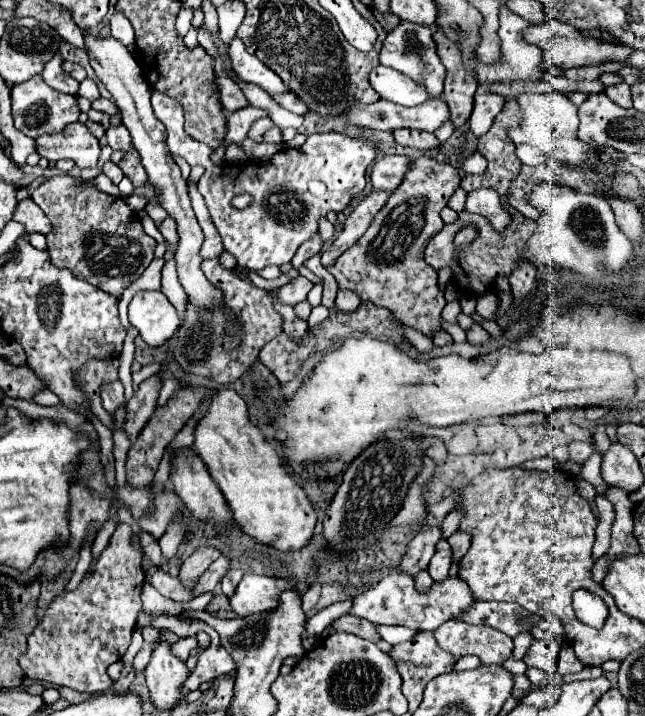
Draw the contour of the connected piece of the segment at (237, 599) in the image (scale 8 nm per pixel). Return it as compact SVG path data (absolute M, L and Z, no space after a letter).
M245 574L233 596L229 596L227 600L235 614L249 616L263 610L273 610L277 606L279 592L283 592L289 586L291 582L283 582L279 578Z

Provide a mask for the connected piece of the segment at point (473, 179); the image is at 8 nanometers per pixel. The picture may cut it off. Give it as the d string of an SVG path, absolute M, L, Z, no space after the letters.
M511 100L511 102L507 102L507 104L503 106L503 112L495 118L491 130L479 138L479 148L477 148L477 150L487 158L489 166L487 166L487 170L485 170L483 174L467 174L467 176L463 178L463 182L461 182L461 188L463 188L463 190L493 188L493 190L501 192L501 196L503 196L503 194L509 194L511 182L513 182L513 180L519 176L519 172L521 172L521 160L519 160L517 154L515 154L515 144L513 144L513 142L509 140L509 136L507 136L507 126L513 126L513 128L521 126L521 118L523 118L523 112L521 112L521 108L519 108L519 104L517 104L515 100Z

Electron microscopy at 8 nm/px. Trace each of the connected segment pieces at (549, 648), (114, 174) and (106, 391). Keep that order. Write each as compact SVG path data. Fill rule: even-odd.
M533 640L527 654L523 656L523 662L531 668L547 672L553 678L557 674L557 656L559 644L555 640Z
M105 162L105 166L103 166L103 174L105 174L105 176L109 176L113 184L119 184L119 182L121 182L121 178L123 178L121 168L119 168L117 164L113 164L113 162Z
M111 382L111 384L105 384L101 388L101 400L103 400L103 408L107 412L115 412L117 408L121 408L125 402L125 390L123 390L123 384L121 382Z

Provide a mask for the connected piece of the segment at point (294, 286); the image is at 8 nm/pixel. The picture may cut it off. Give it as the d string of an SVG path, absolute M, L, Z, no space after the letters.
M299 276L299 278L295 278L293 282L289 282L289 284L285 284L285 286L279 286L279 288L275 290L275 296L277 296L277 300L279 300L281 304L295 306L295 304L299 304L299 302L303 302L303 300L307 298L307 292L311 290L311 286L313 286L313 282L309 282L307 278Z

